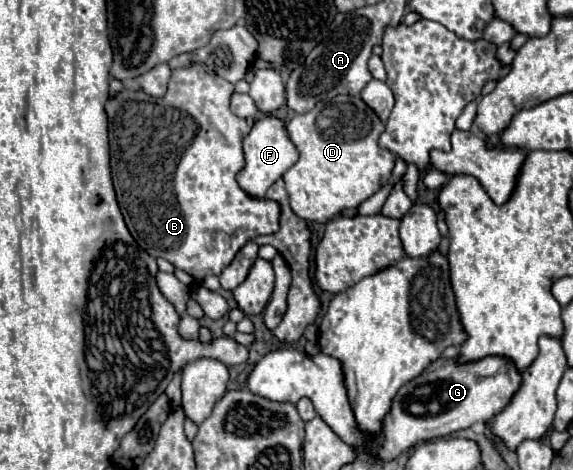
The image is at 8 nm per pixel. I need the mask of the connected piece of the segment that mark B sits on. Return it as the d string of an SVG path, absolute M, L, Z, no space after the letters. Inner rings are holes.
M195 62L171 72L163 98L125 88L105 104L111 126L109 146L113 184L131 236L147 254L169 260L175 268L185 270L199 282L209 274L219 276L249 240L279 230L281 206L275 200L253 198L237 184L237 174L243 170L245 162L241 142L251 128L243 118L231 112L231 94L231 82L207 72L203 64Z

